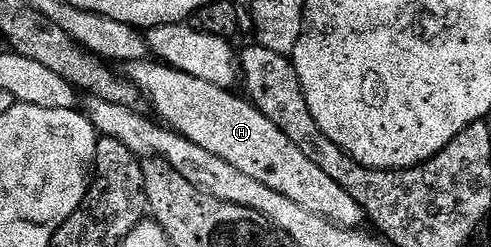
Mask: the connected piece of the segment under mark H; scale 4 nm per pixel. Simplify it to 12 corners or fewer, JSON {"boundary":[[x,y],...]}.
{"boundary":[[127,65],[159,119],[331,224],[358,206],[251,100]]}

